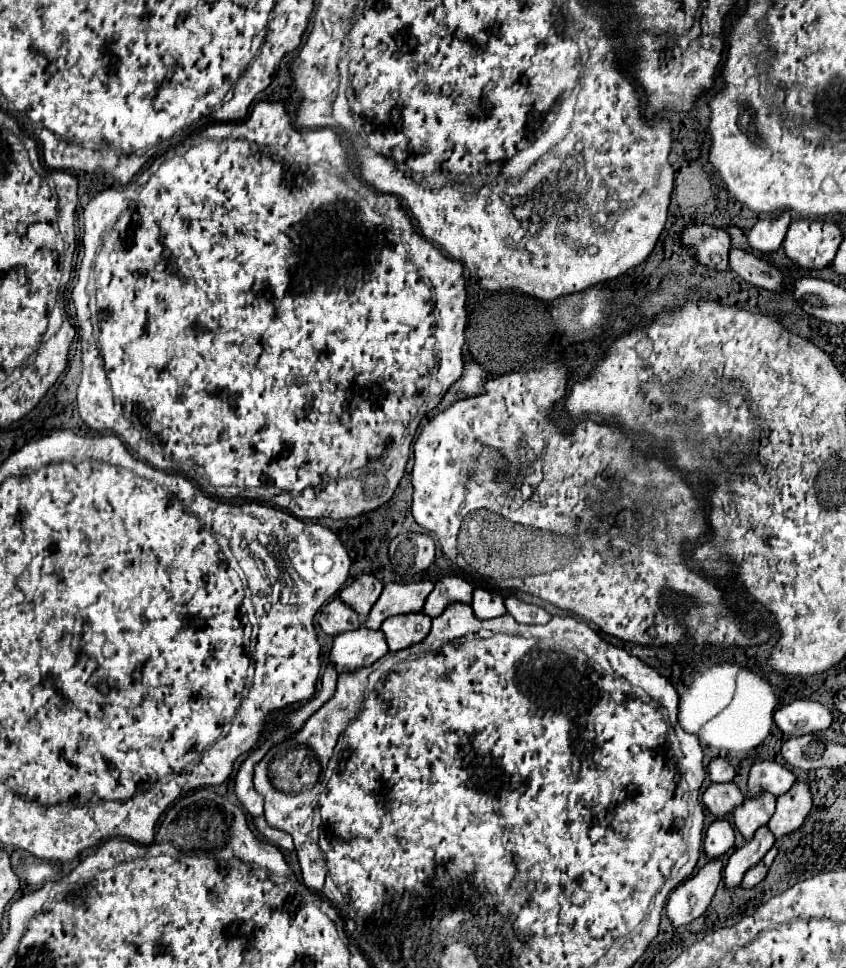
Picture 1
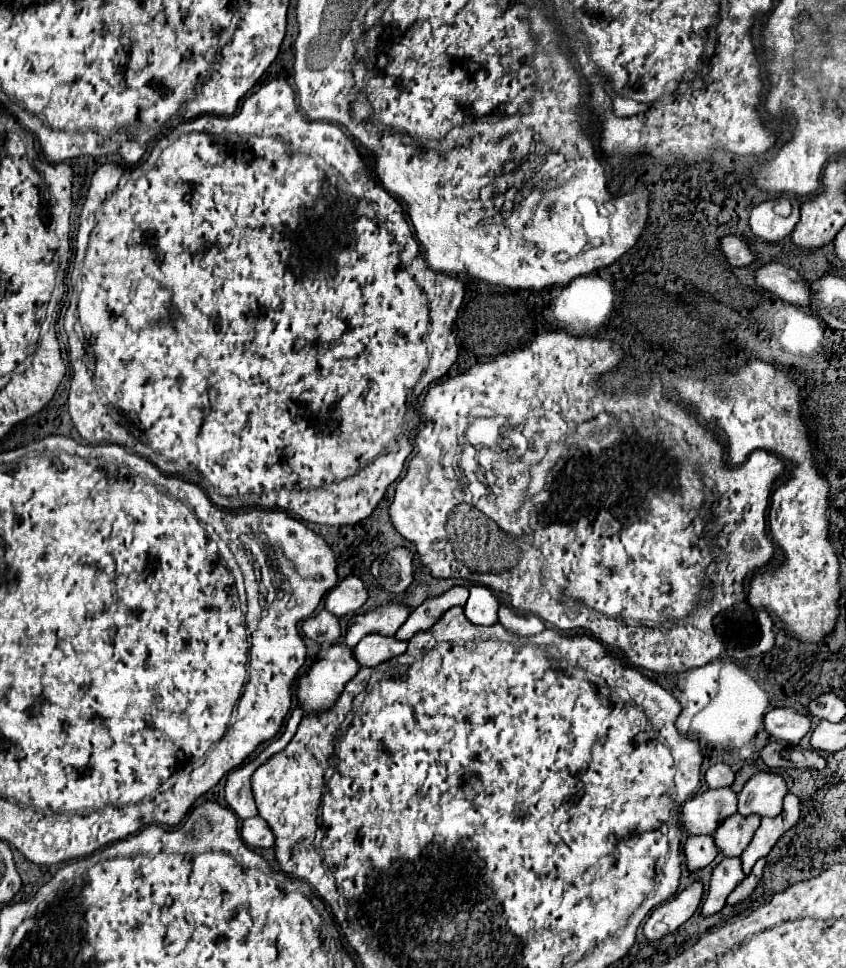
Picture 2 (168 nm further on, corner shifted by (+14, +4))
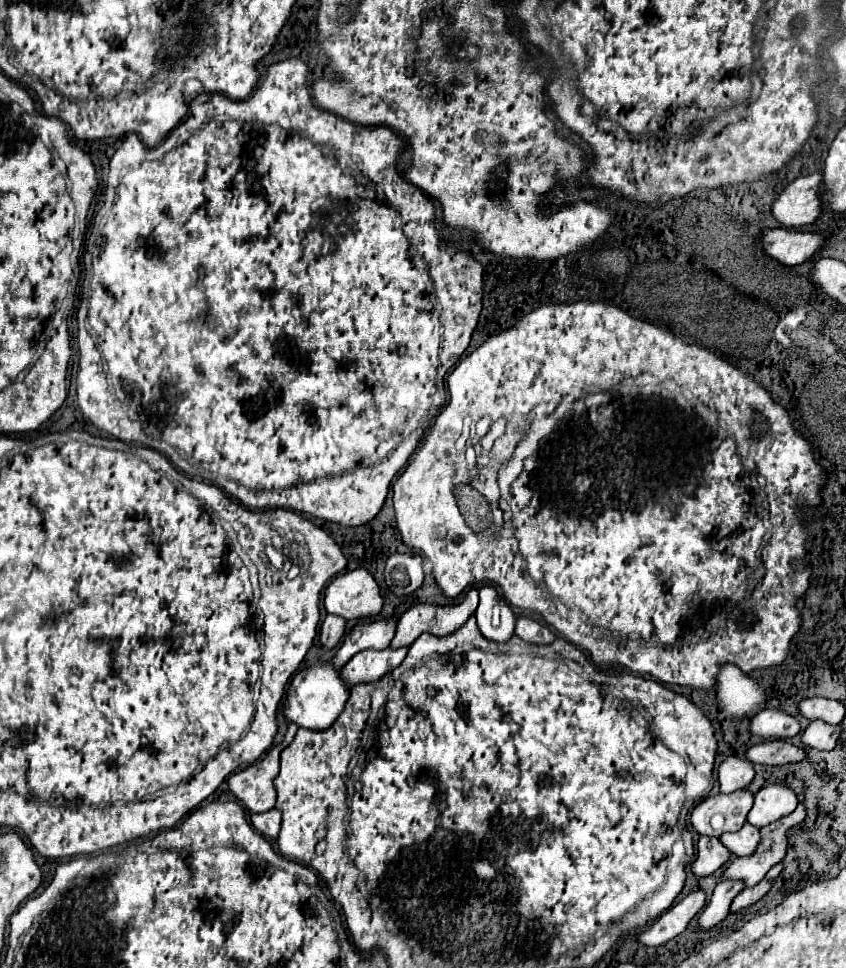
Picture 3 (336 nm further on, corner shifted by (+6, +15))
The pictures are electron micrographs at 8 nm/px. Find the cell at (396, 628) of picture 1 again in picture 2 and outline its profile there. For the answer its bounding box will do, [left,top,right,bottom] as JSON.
[354,635,408,667]

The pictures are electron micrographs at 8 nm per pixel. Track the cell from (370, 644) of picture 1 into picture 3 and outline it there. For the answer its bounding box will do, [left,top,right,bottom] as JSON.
[284,664,348,730]

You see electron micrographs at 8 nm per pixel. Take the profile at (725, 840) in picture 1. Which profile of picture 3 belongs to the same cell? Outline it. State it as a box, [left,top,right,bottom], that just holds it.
[690,836,730,876]

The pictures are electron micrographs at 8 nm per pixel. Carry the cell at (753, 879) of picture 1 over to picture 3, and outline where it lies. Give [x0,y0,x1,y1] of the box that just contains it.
[730,864,782,912]

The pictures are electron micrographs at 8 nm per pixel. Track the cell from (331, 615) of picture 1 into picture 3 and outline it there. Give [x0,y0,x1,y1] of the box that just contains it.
[320,614,346,650]

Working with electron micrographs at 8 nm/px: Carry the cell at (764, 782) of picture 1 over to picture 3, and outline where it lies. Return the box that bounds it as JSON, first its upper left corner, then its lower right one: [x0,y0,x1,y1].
[748,784,798,828]

